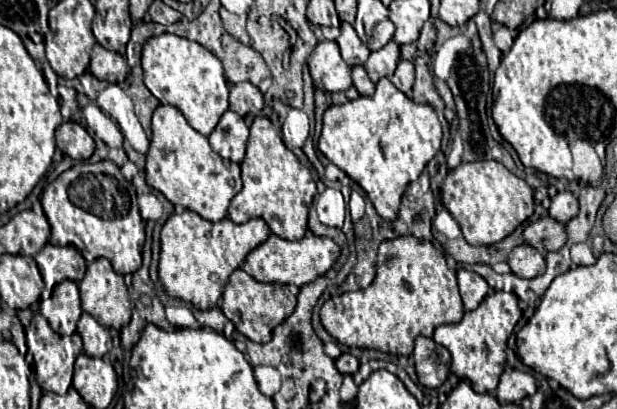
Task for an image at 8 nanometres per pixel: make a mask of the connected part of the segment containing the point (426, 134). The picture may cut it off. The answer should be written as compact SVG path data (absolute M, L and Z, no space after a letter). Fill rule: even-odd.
M384 77L376 83L374 95L360 95L354 101L330 105L324 111L318 149L366 191L384 221L394 221L406 187L420 177L424 167L440 151L440 141L442 125L436 109L426 103L414 103Z

